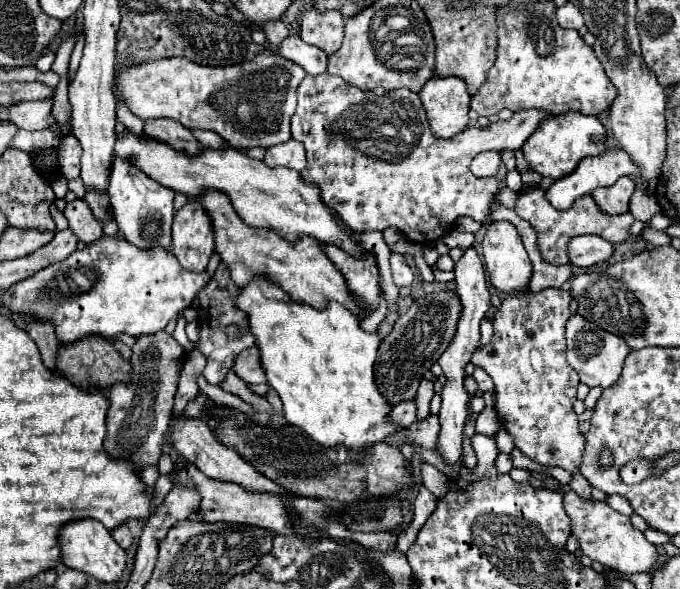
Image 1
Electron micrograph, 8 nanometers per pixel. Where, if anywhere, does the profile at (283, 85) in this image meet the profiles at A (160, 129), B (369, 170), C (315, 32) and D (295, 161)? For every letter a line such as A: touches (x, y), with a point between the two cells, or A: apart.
A: touches (170, 119)
B: touches (295, 105)
C: apart
D: touches (279, 143)

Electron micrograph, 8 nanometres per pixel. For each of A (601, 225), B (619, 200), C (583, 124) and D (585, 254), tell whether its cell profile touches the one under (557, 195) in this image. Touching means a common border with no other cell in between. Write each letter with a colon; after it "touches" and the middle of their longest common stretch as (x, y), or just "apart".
A: touches (565, 209)
B: touches (614, 182)
C: touches (578, 163)
D: apart

